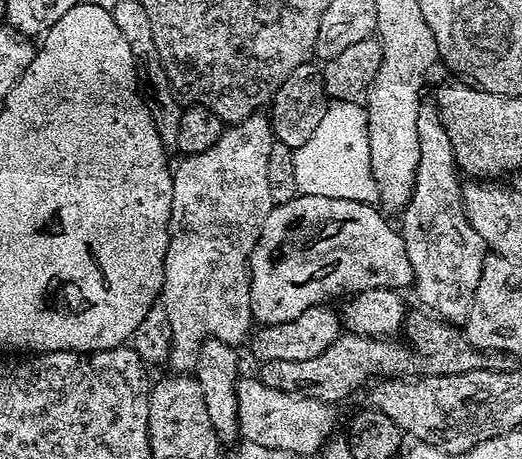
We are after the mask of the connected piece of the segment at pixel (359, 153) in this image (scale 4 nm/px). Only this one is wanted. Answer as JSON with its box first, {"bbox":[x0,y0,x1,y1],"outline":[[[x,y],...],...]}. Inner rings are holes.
{"bbox":[293,100,379,204],"outline":[[[340,100],[328,103],[321,123],[317,125],[317,130],[313,130],[313,138],[309,138],[305,146],[294,149],[294,154],[293,167],[302,195],[345,198],[362,204],[378,201],[379,191],[369,158],[367,109],[363,104]]]}

